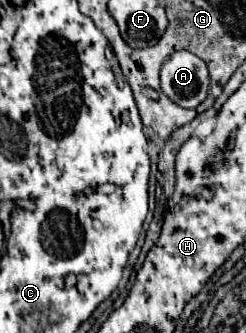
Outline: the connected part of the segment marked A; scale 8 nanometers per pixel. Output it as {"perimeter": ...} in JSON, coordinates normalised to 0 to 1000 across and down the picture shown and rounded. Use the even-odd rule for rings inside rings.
{"perimeter":[[[715,153],[650,207],[650,261],[715,315],[789,327],[846,285],[846,201],[772,153]]]}

